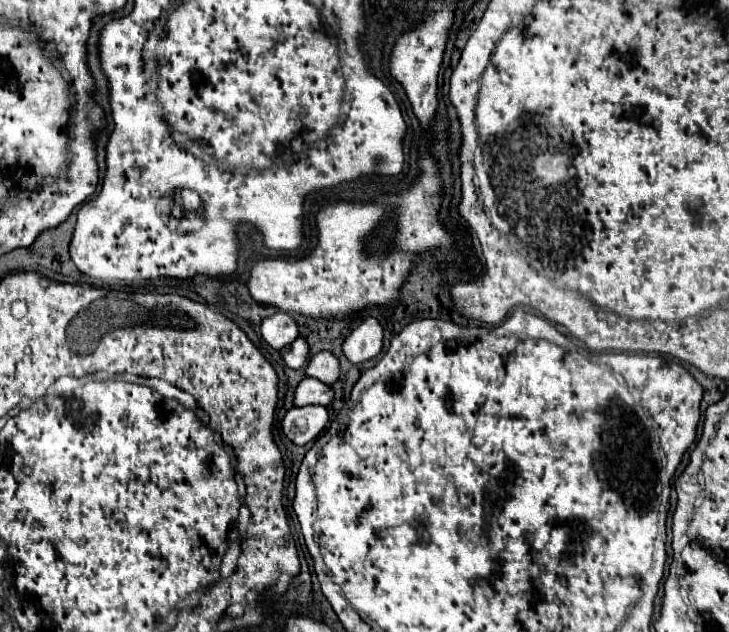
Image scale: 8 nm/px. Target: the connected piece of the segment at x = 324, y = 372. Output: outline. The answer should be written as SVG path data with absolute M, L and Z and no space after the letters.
M324 350L312 356L312 360L306 366L306 376L312 376L316 380L322 380L324 384L334 384L340 378L340 362L338 358Z

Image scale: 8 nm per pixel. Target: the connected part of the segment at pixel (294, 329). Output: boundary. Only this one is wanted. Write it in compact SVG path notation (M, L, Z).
M284 312L264 318L260 332L262 332L262 338L276 350L282 350L284 346L292 344L300 334L298 324Z

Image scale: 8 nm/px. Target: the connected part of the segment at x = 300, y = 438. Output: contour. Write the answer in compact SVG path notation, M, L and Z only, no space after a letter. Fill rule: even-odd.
M294 406L286 412L282 420L284 434L294 444L308 444L316 440L328 424L328 408L326 406Z

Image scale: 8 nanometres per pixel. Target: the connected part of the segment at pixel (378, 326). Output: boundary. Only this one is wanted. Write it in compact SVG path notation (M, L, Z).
M368 316L360 326L356 326L356 330L352 330L352 334L342 344L342 350L350 362L362 364L380 354L382 342L384 342L382 322L374 316Z

